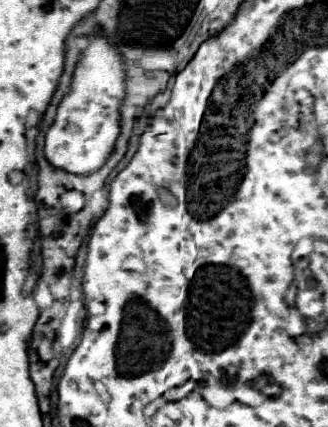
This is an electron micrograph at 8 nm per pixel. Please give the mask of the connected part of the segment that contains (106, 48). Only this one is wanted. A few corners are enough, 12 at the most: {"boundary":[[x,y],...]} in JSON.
{"boundary":[[103,31],[45,135],[53,167],[91,175],[121,135],[123,55]]}

